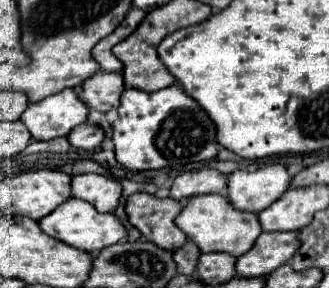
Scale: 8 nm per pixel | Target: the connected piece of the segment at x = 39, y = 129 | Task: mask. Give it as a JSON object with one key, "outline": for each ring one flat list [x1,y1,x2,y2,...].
{"outline":[[66,88,48,100,28,104,20,120,34,140,52,140,56,136,66,136,74,126,84,124,86,116,88,108,78,100,76,90]]}

